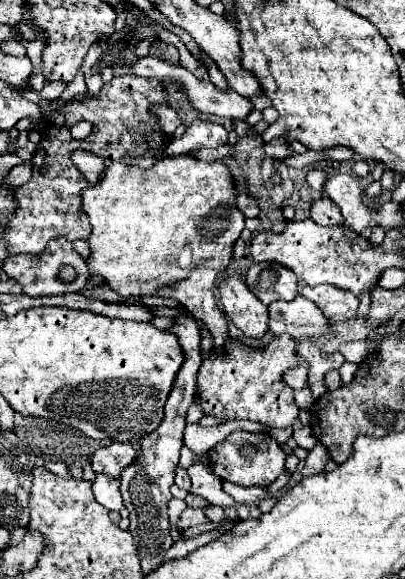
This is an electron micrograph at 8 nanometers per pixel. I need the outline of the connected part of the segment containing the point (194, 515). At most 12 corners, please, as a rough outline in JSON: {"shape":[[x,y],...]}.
{"shape":[[188,507],[180,515],[178,531],[208,523],[202,509]]}

